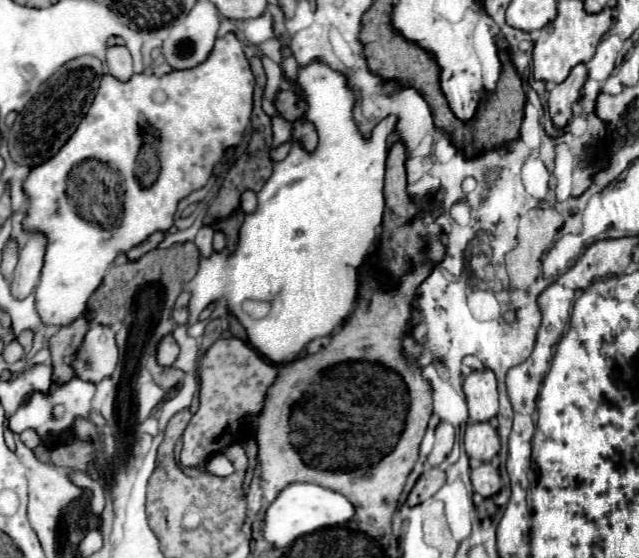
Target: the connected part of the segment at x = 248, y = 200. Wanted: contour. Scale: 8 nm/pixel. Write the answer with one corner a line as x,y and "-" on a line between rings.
245,190
241,194
241,208
243,212
255,212
255,206
257,206
257,196
253,190

